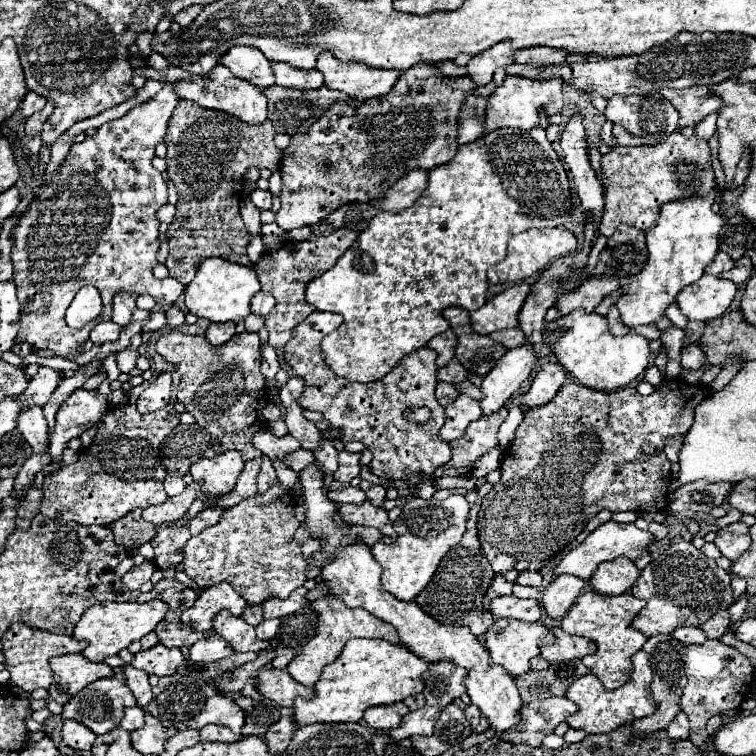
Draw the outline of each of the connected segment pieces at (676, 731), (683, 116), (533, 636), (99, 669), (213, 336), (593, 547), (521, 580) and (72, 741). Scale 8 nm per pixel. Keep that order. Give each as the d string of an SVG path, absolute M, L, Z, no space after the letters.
M679 712L679 716L675 716L675 718L669 722L667 734L669 734L671 738L681 738L681 740L689 738L689 720L687 720L687 716L685 716L683 712Z
M664 88L660 93L679 112L679 126L695 126L709 112L717 112L721 108L721 98L715 96L709 88Z
M499 618L485 634L485 648L493 664L503 666L511 678L527 674L529 660L539 654L539 644L549 636L543 624L519 622L515 618Z
M65 654L49 660L53 670L53 684L49 686L49 700L65 706L77 692L81 692L87 684L113 676L113 668L105 662L93 664L83 660L81 654Z
M211 324L209 330L205 332L205 338L215 344L215 346L223 346L227 340L231 340L231 336L235 334L235 324Z
M609 520L609 522L601 524L595 532L591 532L585 542L581 542L577 548L573 548L573 550L555 566L555 570L553 570L551 576L553 576L553 578L559 578L559 576L563 576L563 574L573 574L573 576L577 576L577 578L581 578L581 580L585 580L585 582L589 582L591 576L595 574L597 566L603 564L603 562L611 562L611 560L615 560L617 556L625 556L625 558L629 558L629 560L637 560L637 558L647 550L647 546L651 544L651 538L653 538L653 536L651 536L649 532L643 532L643 530L635 528L635 524L619 524L619 522Z
M521 572L515 582L521 586L535 586L535 588L543 586L543 578L539 572Z
M65 720L63 724L63 740L69 748L77 750L77 752L89 752L89 748L93 746L97 734L91 732L87 726L79 724L77 720Z

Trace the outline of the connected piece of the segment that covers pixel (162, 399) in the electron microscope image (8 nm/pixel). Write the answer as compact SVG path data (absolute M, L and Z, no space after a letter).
M163 372L143 390L143 394L139 398L141 414L157 412L157 410L167 406L169 394L171 394L171 382L173 382L171 380L171 372Z

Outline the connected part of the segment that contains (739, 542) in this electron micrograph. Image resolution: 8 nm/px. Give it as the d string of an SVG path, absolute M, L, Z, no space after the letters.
M735 522L735 524L729 524L729 526L721 528L717 532L715 546L721 550L721 554L725 558L729 558L731 562L735 562L751 546L749 526L745 526L743 522Z

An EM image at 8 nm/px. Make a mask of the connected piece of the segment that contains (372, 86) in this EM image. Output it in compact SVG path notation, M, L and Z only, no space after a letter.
M331 52L319 54L317 70L325 76L327 88L341 90L357 100L389 94L389 90L401 76L401 72L395 70L379 70L365 64L343 64Z

